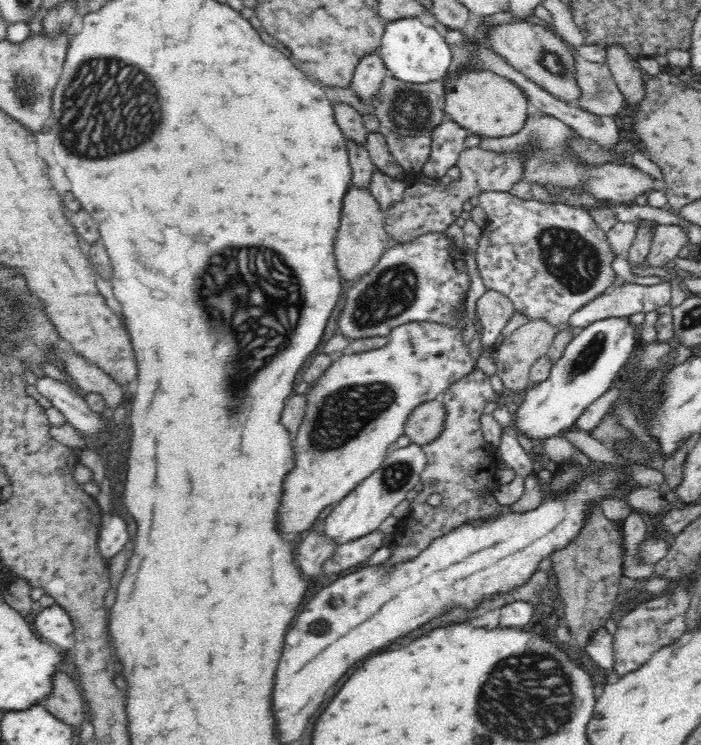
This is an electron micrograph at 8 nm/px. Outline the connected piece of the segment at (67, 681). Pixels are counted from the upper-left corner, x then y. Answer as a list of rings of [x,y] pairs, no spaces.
[[[60,668],[51,674],[49,693],[41,703],[58,719],[63,719],[72,728],[78,728],[86,718],[82,697],[78,682]]]

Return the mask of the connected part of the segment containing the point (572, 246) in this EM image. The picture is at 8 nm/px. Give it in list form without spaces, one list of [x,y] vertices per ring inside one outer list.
[[[488,192],[482,193],[478,197],[479,207],[483,209],[486,215],[486,224],[481,227],[482,236],[478,240],[476,246],[476,262],[483,278],[487,290],[501,292],[510,302],[512,302],[515,312],[524,314],[530,319],[544,319],[552,326],[564,326],[569,318],[581,306],[588,304],[591,300],[598,298],[601,294],[607,292],[613,285],[616,279],[616,272],[612,268],[612,262],[616,260],[615,251],[612,250],[607,238],[607,234],[596,223],[596,219],[591,215],[590,211],[586,208],[575,207],[574,205],[566,204],[564,202],[542,202],[536,199],[523,200],[514,195],[506,192]]]

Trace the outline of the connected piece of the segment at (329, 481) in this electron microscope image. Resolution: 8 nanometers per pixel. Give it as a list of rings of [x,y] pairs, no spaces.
[[[408,322],[390,332],[386,346],[363,353],[343,353],[338,360],[332,360],[306,392],[304,418],[292,438],[292,470],[282,480],[282,496],[274,518],[280,536],[298,536],[318,528],[317,518],[325,508],[336,505],[357,483],[382,466],[391,445],[404,436],[403,426],[410,411],[421,402],[439,399],[449,383],[476,368],[476,360],[469,356],[462,336],[462,330],[457,332],[433,322]]]

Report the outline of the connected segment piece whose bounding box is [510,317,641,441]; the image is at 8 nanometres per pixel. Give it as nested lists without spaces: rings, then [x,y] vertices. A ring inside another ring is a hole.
[[[627,317],[606,318],[594,321],[592,324],[578,330],[574,338],[564,347],[562,354],[551,364],[548,376],[538,382],[530,382],[517,401],[518,408],[510,422],[511,430],[530,438],[530,440],[549,440],[561,437],[562,432],[576,427],[576,420],[586,412],[586,408],[600,398],[614,382],[616,375],[623,371],[628,357],[640,345],[641,339]]]

